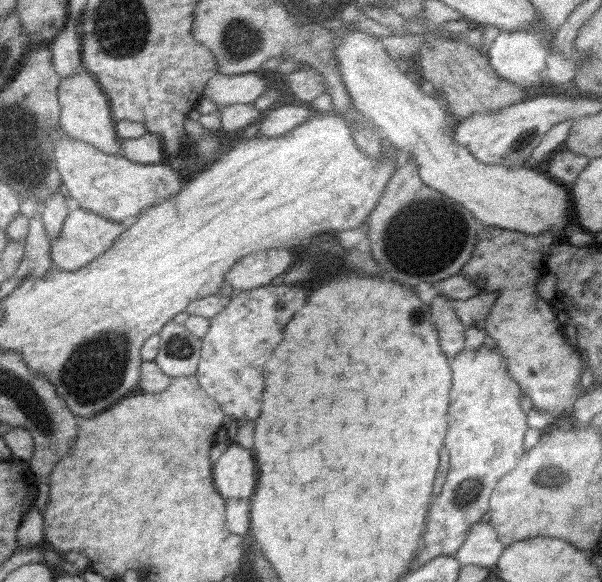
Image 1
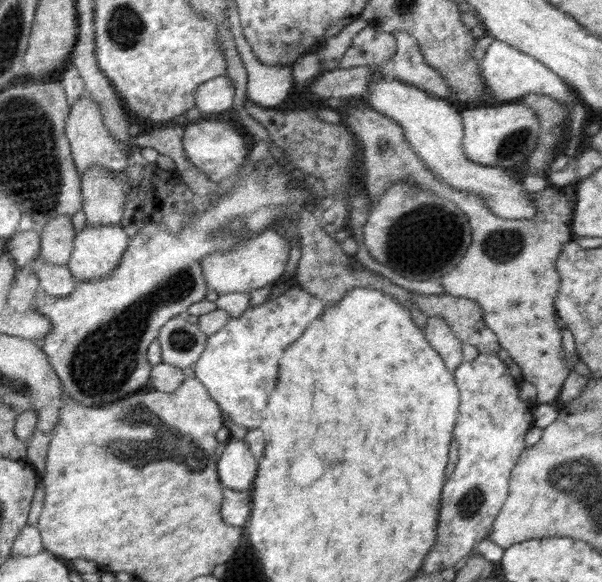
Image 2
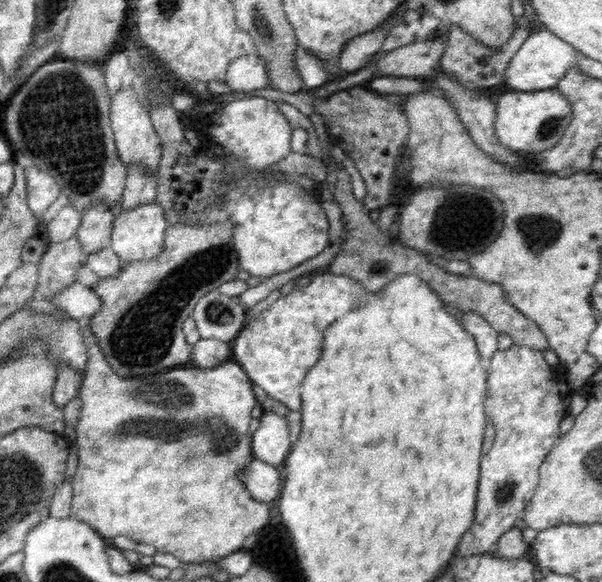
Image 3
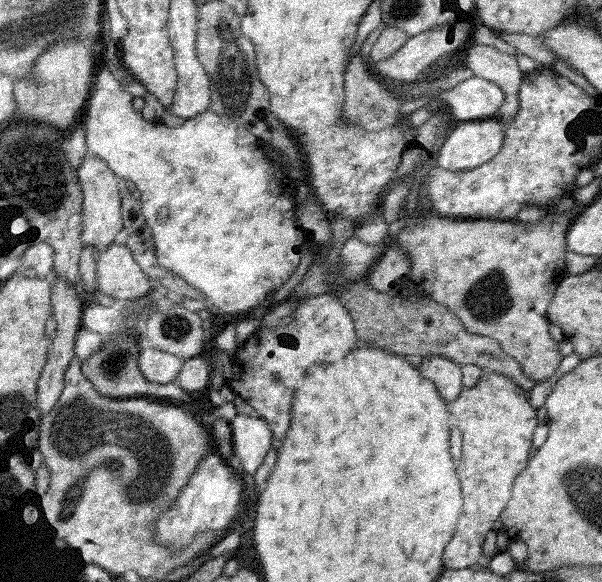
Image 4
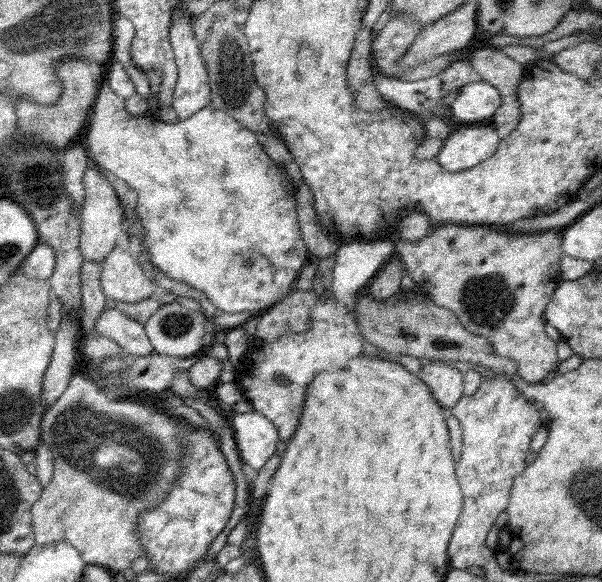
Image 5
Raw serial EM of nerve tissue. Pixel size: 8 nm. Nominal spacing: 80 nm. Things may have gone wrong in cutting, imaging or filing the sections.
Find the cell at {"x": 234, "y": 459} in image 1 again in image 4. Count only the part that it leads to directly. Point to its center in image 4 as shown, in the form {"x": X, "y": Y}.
{"x": 252, "y": 438}

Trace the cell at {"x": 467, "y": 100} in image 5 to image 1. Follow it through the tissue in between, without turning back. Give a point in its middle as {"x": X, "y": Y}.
{"x": 519, "y": 57}

